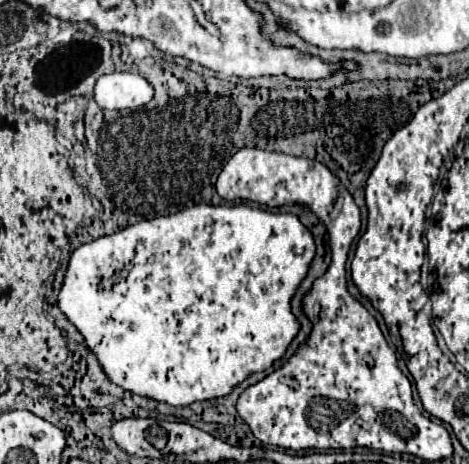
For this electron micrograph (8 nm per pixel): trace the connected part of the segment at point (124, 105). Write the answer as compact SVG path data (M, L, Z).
M133 73L101 75L95 83L93 99L101 109L137 109L149 103L153 87Z

